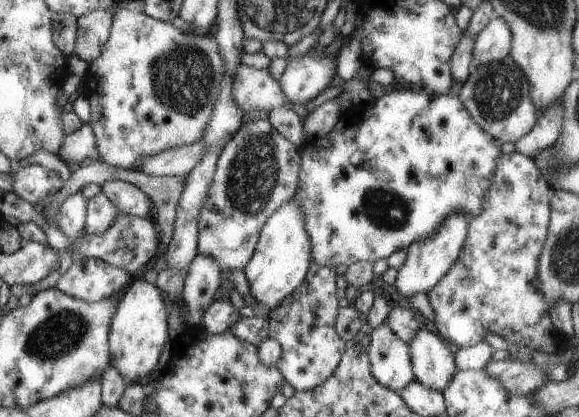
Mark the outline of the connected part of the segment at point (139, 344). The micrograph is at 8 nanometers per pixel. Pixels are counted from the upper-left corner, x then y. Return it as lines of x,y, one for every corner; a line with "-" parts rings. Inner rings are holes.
140,275
133,277
119,295
117,309
109,326
108,348
113,366
130,385
136,377
148,377
155,366
167,335
168,311
160,290

